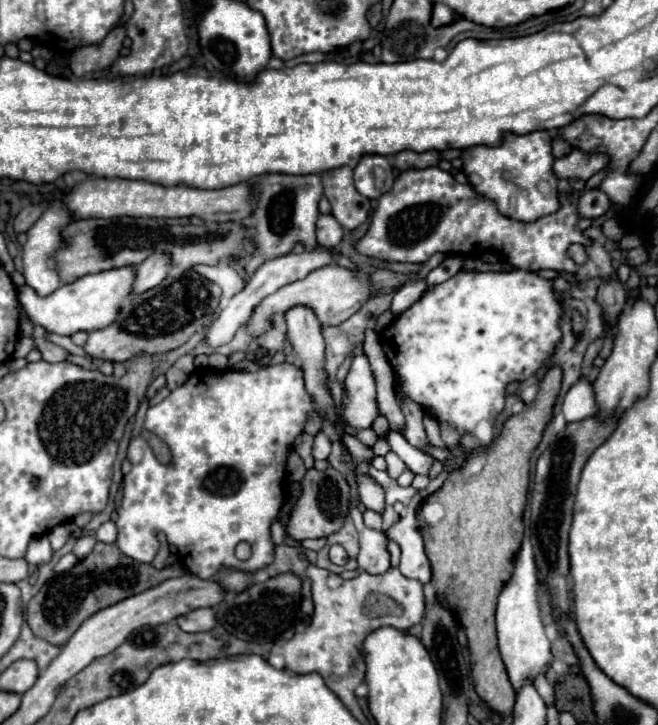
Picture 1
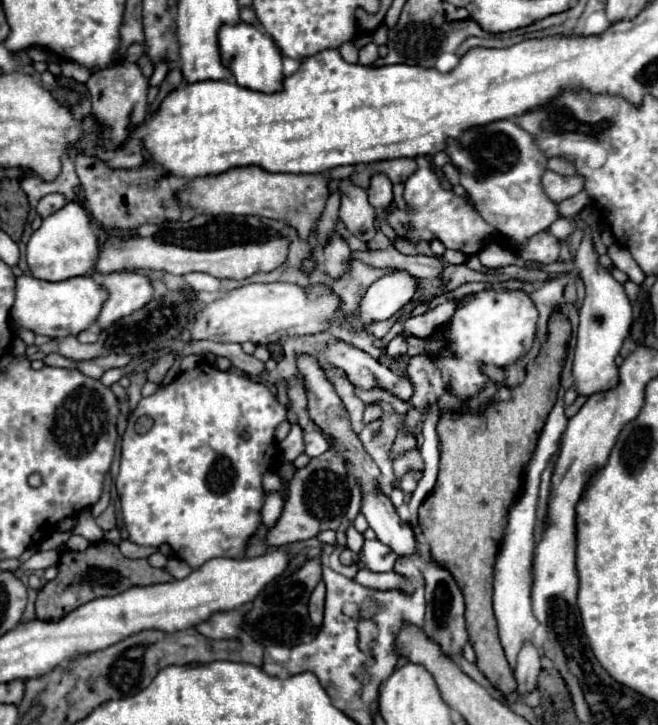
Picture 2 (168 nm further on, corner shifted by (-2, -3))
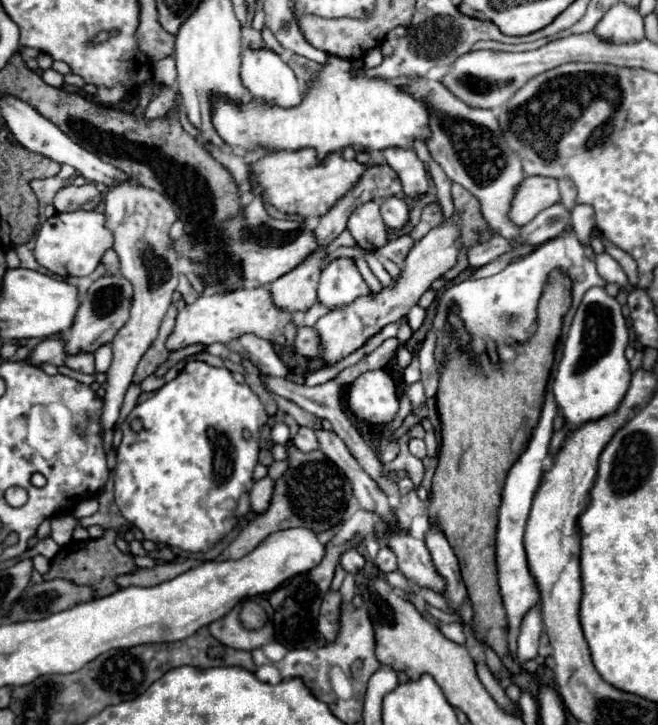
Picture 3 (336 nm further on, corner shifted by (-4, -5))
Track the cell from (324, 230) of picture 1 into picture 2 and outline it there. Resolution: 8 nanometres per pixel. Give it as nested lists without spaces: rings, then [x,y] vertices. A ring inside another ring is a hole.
[[[338,233],[330,235],[328,243],[324,245],[324,271],[336,279],[346,271],[348,263],[350,263],[350,247]]]

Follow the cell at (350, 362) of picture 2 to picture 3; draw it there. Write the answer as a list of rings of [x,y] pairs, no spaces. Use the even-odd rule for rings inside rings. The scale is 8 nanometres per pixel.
[[[300,327],[294,337],[294,351],[306,357],[316,357],[320,353],[318,335],[312,327]]]

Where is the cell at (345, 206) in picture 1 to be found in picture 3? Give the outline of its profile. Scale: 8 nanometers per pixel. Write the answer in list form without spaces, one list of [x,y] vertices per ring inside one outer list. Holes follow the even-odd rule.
[[[374,201],[360,205],[348,219],[348,231],[362,249],[380,249],[388,243],[388,229]]]

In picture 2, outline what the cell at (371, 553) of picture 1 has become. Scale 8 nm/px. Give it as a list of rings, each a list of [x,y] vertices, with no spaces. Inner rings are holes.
[[[366,539],[362,551],[358,553],[358,559],[370,571],[392,571],[396,557],[398,555],[394,555],[394,551],[390,551],[390,547],[378,539]]]

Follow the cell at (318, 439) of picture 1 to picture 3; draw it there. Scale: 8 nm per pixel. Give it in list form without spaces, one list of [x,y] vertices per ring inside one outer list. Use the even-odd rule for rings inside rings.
[[[300,427],[298,433],[292,437],[292,443],[304,453],[318,449],[318,439],[316,439],[316,435],[314,435],[314,431],[310,427]]]

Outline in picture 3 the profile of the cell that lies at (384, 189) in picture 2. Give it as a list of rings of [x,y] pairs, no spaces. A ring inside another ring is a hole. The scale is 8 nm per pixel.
[[[400,197],[384,199],[380,203],[380,213],[382,213],[382,219],[388,225],[388,229],[394,229],[394,231],[404,229],[410,221],[410,209],[404,203],[404,199],[400,199]]]

